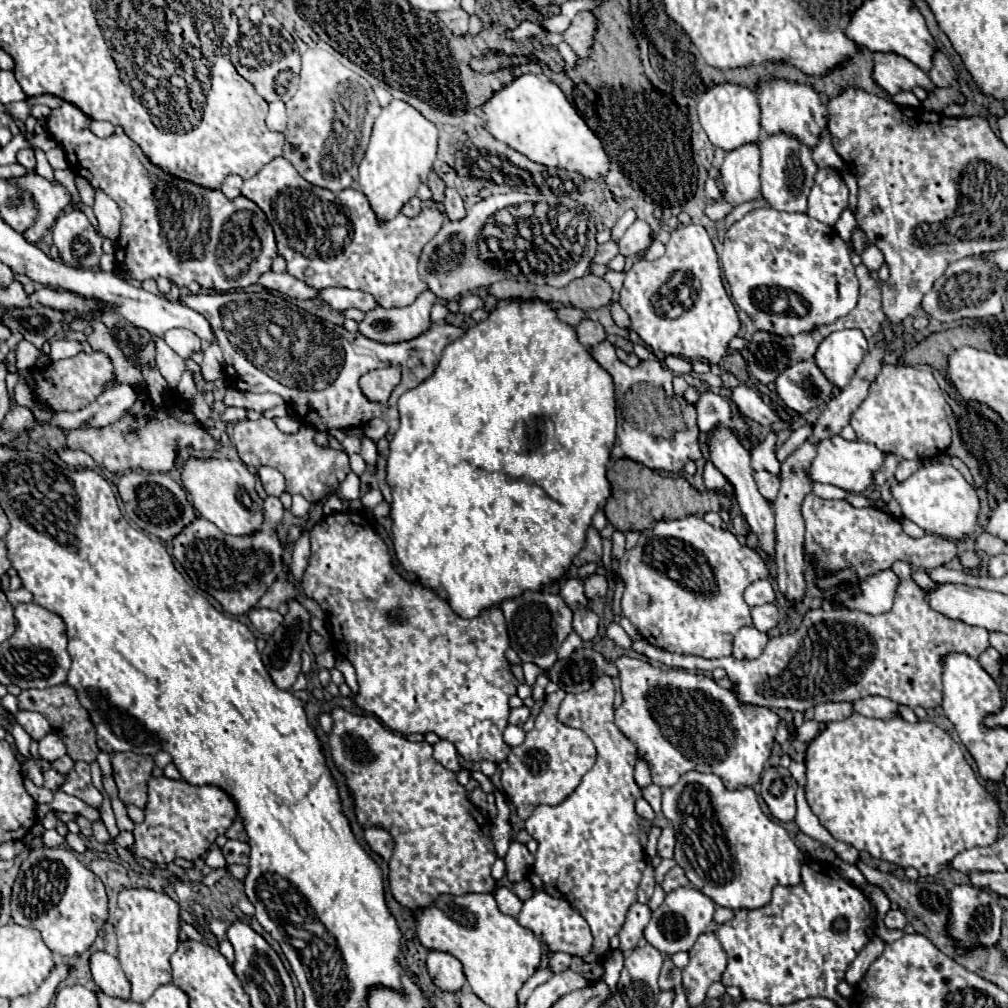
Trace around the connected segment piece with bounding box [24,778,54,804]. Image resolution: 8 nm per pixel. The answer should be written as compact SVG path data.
M24 778L24 786L27 792L34 798L37 804L51 802L54 793L44 787L36 786L30 779Z

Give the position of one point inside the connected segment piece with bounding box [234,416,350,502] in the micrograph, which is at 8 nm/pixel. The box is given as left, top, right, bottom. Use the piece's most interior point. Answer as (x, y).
(311, 471)

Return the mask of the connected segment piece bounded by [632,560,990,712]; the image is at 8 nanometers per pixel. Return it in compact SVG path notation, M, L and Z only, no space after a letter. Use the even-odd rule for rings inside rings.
M896 560L892 570L902 578L894 606L890 612L872 616L860 610L850 610L846 606L826 606L818 610L806 612L802 624L796 630L782 632L772 636L764 648L764 652L756 660L736 660L732 656L718 658L718 660L704 660L698 656L680 656L666 652L648 644L646 640L632 642L632 650L638 654L648 656L650 660L662 662L668 668L698 668L698 670L714 670L724 668L738 702L752 704L752 706L766 706L766 708L788 708L804 712L824 702L856 702L866 696L882 696L890 698L908 708L936 708L942 702L942 664L940 658L948 652L962 652L978 658L986 648L990 648L988 632L976 626L966 626L964 622L950 620L944 614L930 610L928 602L922 598L922 588L910 580L910 564Z

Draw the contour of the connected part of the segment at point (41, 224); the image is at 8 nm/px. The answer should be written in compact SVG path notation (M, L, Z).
M34 174L34 176L22 176L22 178L14 178L20 186L26 186L26 190L30 190L36 206L38 206L38 222L26 230L24 238L32 244L40 242L40 238L50 230L50 226L54 224L58 212L64 210L64 206L68 206L70 202L70 194L64 186L54 186L50 184L46 178Z

